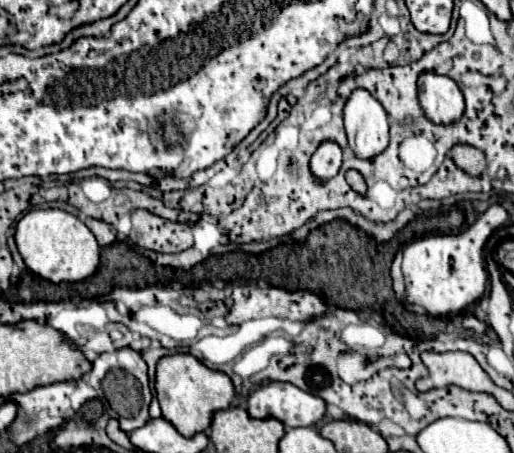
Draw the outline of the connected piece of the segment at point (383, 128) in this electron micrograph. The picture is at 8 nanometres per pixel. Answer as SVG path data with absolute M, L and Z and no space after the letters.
M354 89L344 105L344 127L350 149L370 159L388 147L388 113L366 89Z

